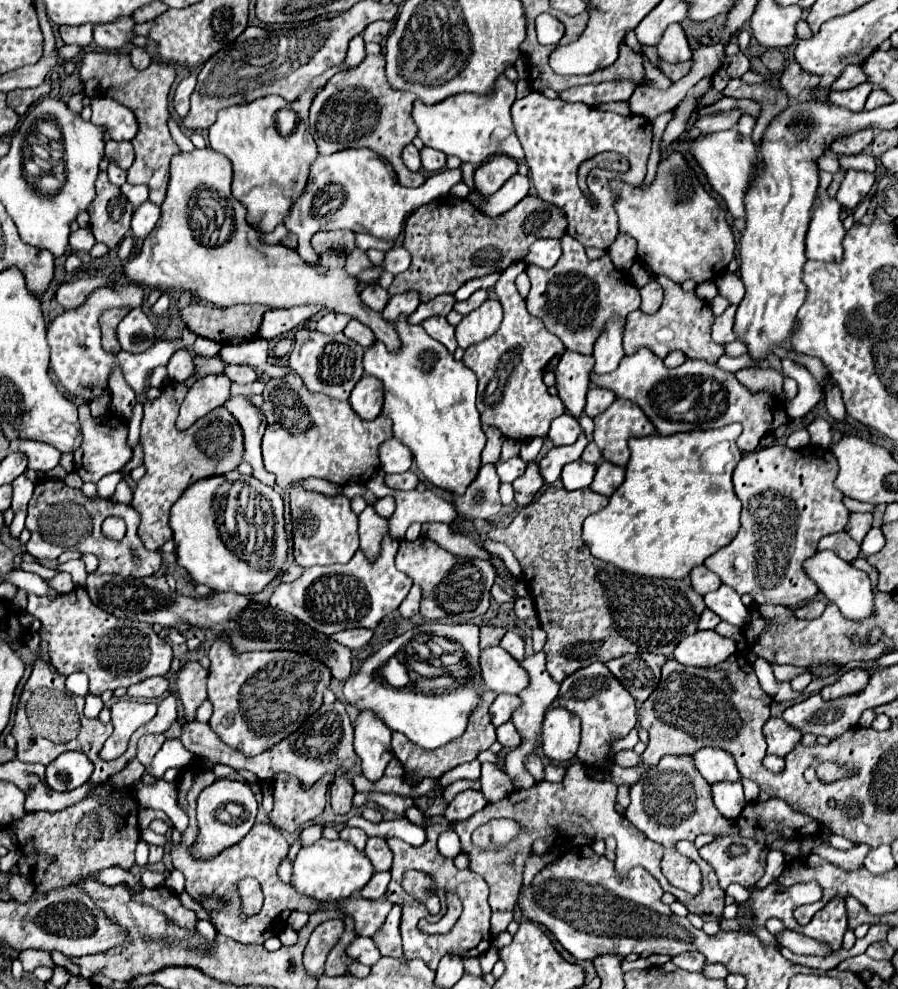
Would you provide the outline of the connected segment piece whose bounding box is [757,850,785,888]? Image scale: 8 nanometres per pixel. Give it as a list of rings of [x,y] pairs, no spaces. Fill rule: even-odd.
[[[769,850],[767,854],[767,868],[763,874],[763,880],[757,882],[757,888],[765,888],[769,882],[777,880],[785,868],[785,856],[781,850]]]

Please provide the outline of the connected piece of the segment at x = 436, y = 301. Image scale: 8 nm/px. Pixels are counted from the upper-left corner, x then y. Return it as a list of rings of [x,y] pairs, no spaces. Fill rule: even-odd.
[[[441,294],[441,296],[433,298],[433,300],[421,304],[417,308],[417,312],[407,316],[407,320],[411,324],[421,324],[423,320],[427,320],[431,316],[447,316],[453,310],[453,304],[455,304],[455,296],[453,294]]]

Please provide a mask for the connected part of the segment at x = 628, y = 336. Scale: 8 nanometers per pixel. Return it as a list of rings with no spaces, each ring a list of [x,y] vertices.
[[[659,275],[656,280],[664,291],[663,306],[655,314],[645,314],[635,310],[627,316],[627,324],[623,330],[623,350],[627,356],[635,354],[641,346],[653,350],[659,358],[667,356],[671,350],[681,350],[687,358],[699,358],[709,364],[715,364],[719,356],[723,356],[723,346],[711,340],[711,324],[713,314],[705,300],[697,298],[695,292],[685,292],[681,284]]]

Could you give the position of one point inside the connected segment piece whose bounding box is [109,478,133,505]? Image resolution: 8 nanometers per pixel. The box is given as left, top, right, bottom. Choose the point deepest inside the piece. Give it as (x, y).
(123, 494)

